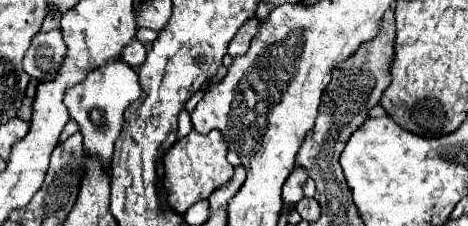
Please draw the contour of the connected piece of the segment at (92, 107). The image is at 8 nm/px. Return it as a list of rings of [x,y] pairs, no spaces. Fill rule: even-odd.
[[[108,62],[108,66],[98,66],[96,70],[90,70],[84,78],[84,82],[78,82],[76,86],[70,86],[64,94],[64,104],[70,110],[70,116],[78,122],[80,132],[84,136],[84,150],[86,154],[98,156],[106,166],[112,160],[114,142],[120,136],[122,122],[124,122],[124,110],[140,98],[140,84],[138,74],[132,70],[126,62]]]

